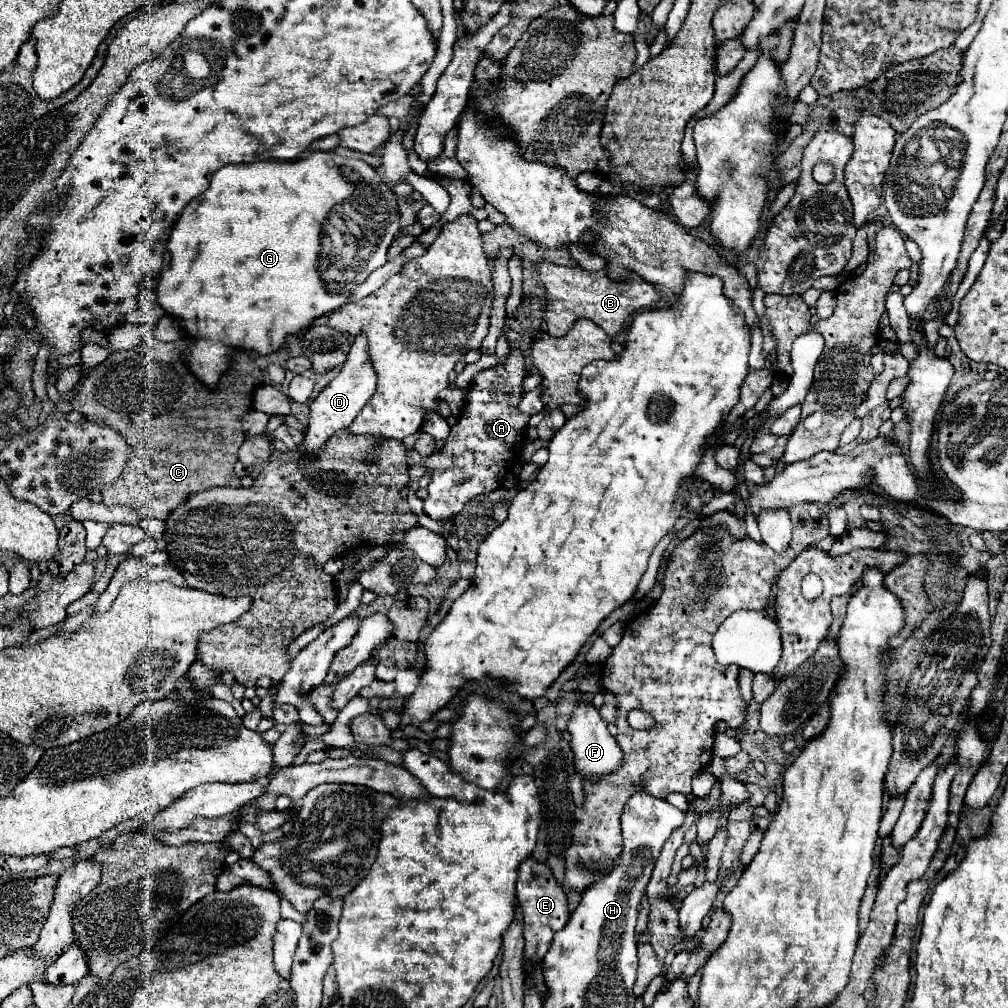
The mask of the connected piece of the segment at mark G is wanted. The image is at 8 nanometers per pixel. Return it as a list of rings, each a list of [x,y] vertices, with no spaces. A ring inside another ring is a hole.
[[[314,152],[306,160],[292,160],[292,162],[280,162],[280,160],[266,160],[266,162],[252,162],[252,164],[230,164],[220,168],[212,178],[206,192],[202,192],[196,200],[192,200],[176,220],[172,234],[168,238],[166,250],[170,256],[170,266],[162,269],[160,273],[160,284],[156,288],[158,292],[158,304],[172,316],[182,318],[182,326],[192,336],[194,345],[184,350],[184,362],[188,362],[190,370],[196,372],[200,380],[204,380],[208,386],[214,386],[220,374],[228,368],[228,348],[244,348],[244,350],[256,350],[260,354],[270,354],[284,346],[284,338],[288,334],[304,332],[314,318],[332,312],[340,304],[344,304],[344,296],[328,296],[324,292],[324,284],[320,284],[320,276],[334,276],[332,272],[350,272],[350,276],[370,276],[376,268],[380,268],[386,262],[386,250],[392,244],[400,230],[400,214],[398,214],[398,202],[378,172],[368,166],[364,160],[354,158],[340,158],[332,152]]]

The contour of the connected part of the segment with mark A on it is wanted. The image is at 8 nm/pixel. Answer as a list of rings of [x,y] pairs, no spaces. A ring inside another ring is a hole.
[[[512,350],[506,364],[496,364],[472,380],[462,414],[450,428],[450,436],[442,450],[436,450],[426,458],[422,458],[416,450],[406,452],[406,462],[422,464],[430,476],[428,498],[424,500],[424,512],[430,518],[454,518],[462,512],[468,500],[502,486],[504,476],[514,468],[514,464],[518,464],[522,444],[526,442],[528,416],[520,414],[516,404],[522,396],[522,378],[526,372],[528,368],[524,366],[522,354]]]

